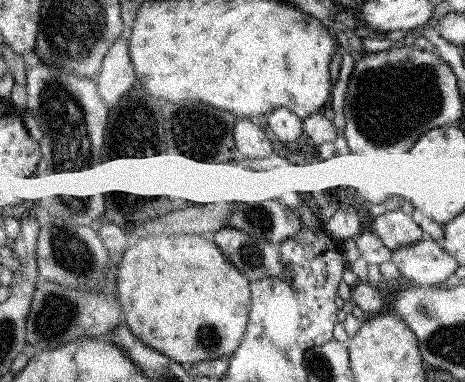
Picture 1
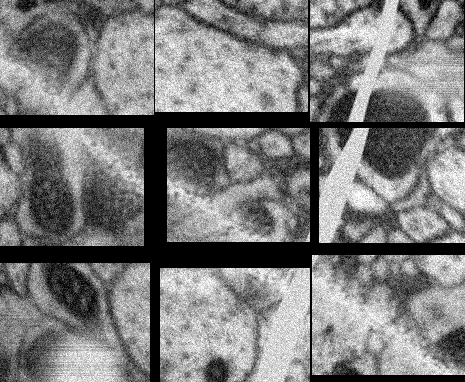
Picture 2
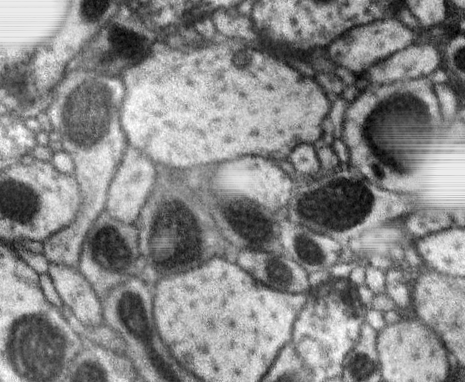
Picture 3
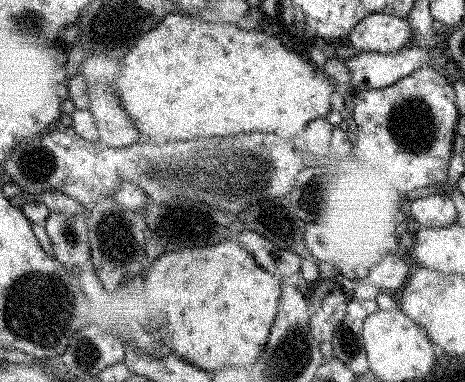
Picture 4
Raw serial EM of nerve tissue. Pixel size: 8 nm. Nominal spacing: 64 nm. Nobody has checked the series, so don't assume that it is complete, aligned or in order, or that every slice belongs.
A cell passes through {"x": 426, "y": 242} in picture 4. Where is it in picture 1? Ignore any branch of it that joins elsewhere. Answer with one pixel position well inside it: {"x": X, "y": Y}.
{"x": 428, "y": 265}

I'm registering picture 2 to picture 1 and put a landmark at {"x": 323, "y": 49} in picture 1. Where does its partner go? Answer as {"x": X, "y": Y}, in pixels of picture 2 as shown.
{"x": 298, "y": 74}

